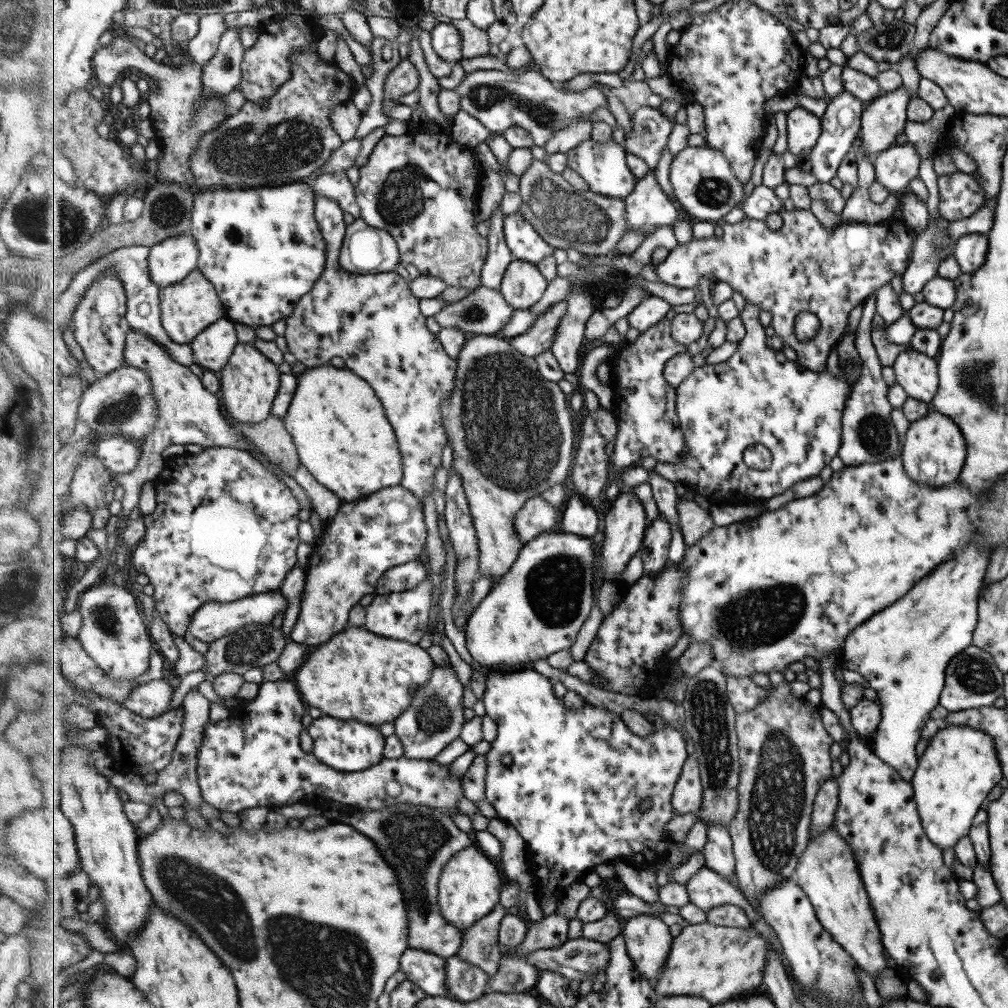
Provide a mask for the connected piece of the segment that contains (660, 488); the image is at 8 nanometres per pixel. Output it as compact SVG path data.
M655 468L648 471L654 499L656 500L661 514L672 524L674 529L680 524L679 494L676 484L671 479L665 478L661 473L655 472Z

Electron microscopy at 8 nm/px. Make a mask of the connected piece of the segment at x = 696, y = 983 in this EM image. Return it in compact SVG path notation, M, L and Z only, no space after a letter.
M708 922L688 925L674 938L670 960L665 965L663 977L655 985L661 997L691 995L707 998L713 1004L721 1004L725 1000L733 1000L735 996L744 994L763 984L763 973L768 963L767 940L755 930L741 930L729 926L715 926Z

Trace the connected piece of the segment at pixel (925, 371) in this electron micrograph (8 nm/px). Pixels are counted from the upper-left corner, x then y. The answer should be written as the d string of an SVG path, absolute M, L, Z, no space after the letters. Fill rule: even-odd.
M910 348L901 351L890 367L893 369L895 382L907 397L916 398L930 406L938 381L934 359Z

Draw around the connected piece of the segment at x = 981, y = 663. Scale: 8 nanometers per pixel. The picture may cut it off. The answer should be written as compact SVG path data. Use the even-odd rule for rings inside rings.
M969 645L957 652L945 667L945 678L941 689L938 706L948 712L969 710L992 706L997 696L1002 694L1003 673L995 666L993 657L976 646Z

